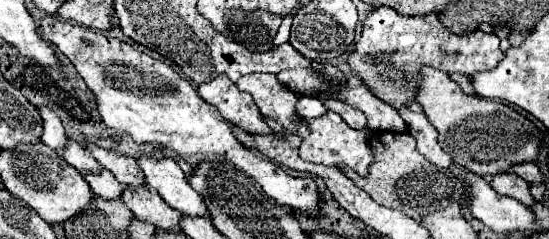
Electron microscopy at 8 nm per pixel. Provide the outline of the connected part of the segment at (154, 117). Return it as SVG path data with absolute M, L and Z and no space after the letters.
M44 16L40 22L42 36L52 42L78 70L88 88L96 94L98 110L108 128L126 132L136 144L158 144L174 150L180 158L194 154L216 154L236 164L244 174L254 178L262 190L278 204L290 206L304 214L320 214L320 192L314 178L294 178L272 160L258 158L250 148L242 146L232 126L220 112L204 102L194 82L178 74L178 66L168 60L158 60L146 52L136 50L132 44L110 38L104 32L94 32L80 24L62 22L56 16Z

